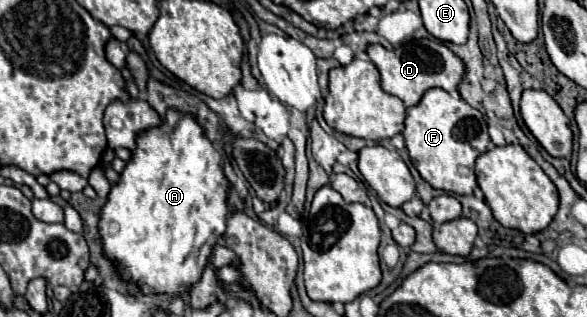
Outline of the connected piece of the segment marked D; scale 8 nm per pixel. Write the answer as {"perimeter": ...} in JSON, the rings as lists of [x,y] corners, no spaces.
{"perimeter":[[[432,36],[410,42],[396,50],[386,50],[380,44],[372,44],[372,46],[368,46],[366,52],[368,52],[370,60],[376,64],[376,68],[380,70],[382,90],[392,96],[398,96],[406,106],[418,104],[420,98],[424,96],[424,92],[430,88],[442,88],[446,92],[458,90],[458,86],[466,74],[466,64],[444,42],[440,42]]]}

